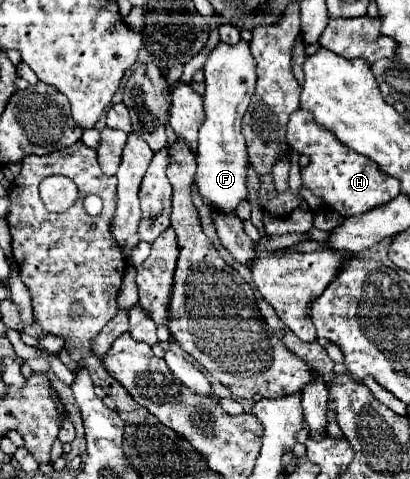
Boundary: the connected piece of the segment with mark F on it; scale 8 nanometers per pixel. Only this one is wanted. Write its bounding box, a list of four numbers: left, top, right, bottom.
[196,40,256,212]

